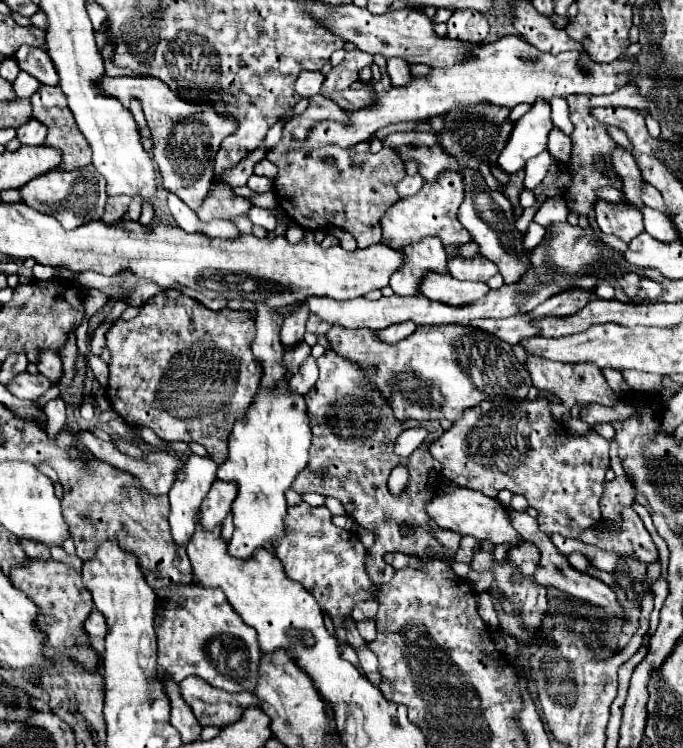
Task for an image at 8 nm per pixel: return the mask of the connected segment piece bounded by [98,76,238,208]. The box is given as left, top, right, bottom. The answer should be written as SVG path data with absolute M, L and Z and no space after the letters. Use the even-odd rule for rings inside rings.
M106 76L98 88L112 98L118 100L136 98L142 104L148 128L152 132L152 142L154 142L152 158L156 160L158 172L162 176L162 186L168 192L176 194L190 208L198 208L204 202L208 188L214 182L214 154L218 152L222 140L238 130L238 120L216 112L208 104L196 106L178 98L178 94L174 94L166 86L166 82L152 76L144 78Z

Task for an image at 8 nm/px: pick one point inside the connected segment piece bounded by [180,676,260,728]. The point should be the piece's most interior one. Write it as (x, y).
(213, 707)

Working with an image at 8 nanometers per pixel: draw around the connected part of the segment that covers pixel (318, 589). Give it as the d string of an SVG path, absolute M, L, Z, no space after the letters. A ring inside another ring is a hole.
M304 502L298 506L288 506L286 526L290 526L294 534L290 534L290 538L278 538L278 542L272 542L276 556L282 560L286 574L310 590L320 608L330 614L336 624L338 640L344 642L344 616L350 614L354 602L372 598L370 594L374 584L364 568L366 548L356 534L340 530L332 524L332 514L326 506L314 508Z

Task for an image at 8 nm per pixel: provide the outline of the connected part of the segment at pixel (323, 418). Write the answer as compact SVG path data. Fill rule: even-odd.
M326 350L326 354L318 358L318 368L320 368L320 378L312 386L312 390L304 396L306 404L308 404L308 416L310 416L310 426L312 426L314 440L312 440L312 446L310 446L308 466L298 474L292 490L296 490L298 494L316 492L316 494L332 496L332 498L340 500L342 506L346 508L348 516L352 516L362 528L374 532L374 536L376 536L376 542L372 546L374 554L376 552L378 554L388 554L388 552L410 554L410 552L416 552L418 556L422 556L426 548L432 548L438 554L456 552L458 546L460 546L460 534L454 534L450 530L444 532L440 528L430 528L428 526L430 518L424 514L426 504L430 502L434 492L438 492L438 488L442 484L440 462L434 460L432 456L398 458L394 454L394 442L400 436L400 432L404 432L406 428L412 428L412 426L422 426L432 434L432 432L436 432L438 422L436 420L426 420L426 422L406 420L406 422L400 422L400 420L392 418L390 406L386 404L382 394L368 384L364 370L354 366L350 360L338 356L334 350ZM398 464L404 464L408 468L410 484L406 486L406 490L398 498L394 498L388 490L388 476L390 476L390 470Z

